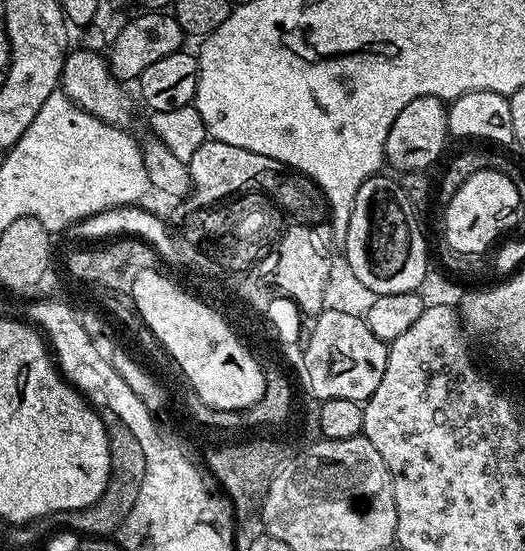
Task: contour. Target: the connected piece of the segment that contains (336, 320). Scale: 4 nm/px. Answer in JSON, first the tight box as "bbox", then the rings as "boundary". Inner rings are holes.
{"bbox":[301,307,389,402],"boundary":[[[326,307],[317,313],[312,324],[313,329],[310,332],[308,329],[304,341],[301,368],[305,371],[305,384],[314,401],[331,398],[351,398],[358,402],[368,400],[375,386],[379,386],[383,370],[387,370],[389,344],[370,330],[364,318],[347,314],[341,308]]]}

